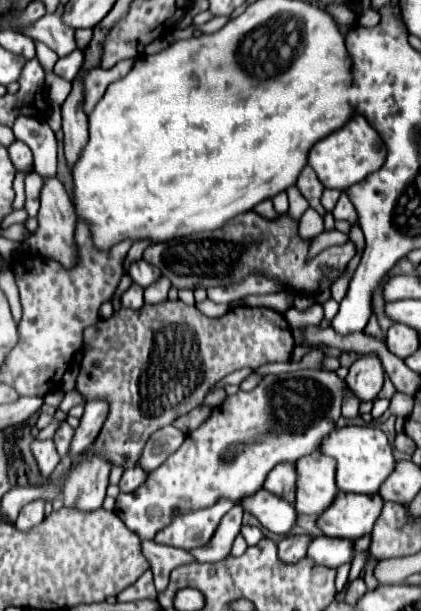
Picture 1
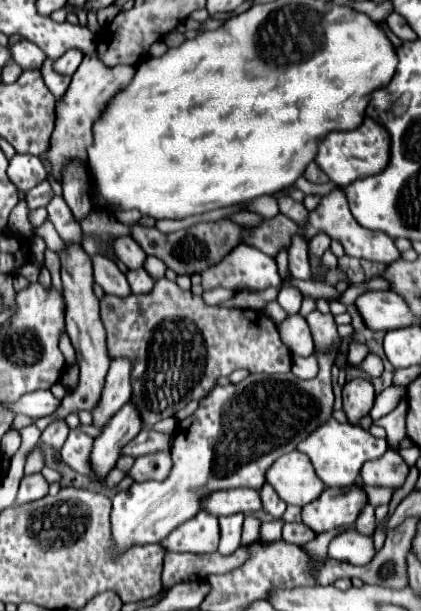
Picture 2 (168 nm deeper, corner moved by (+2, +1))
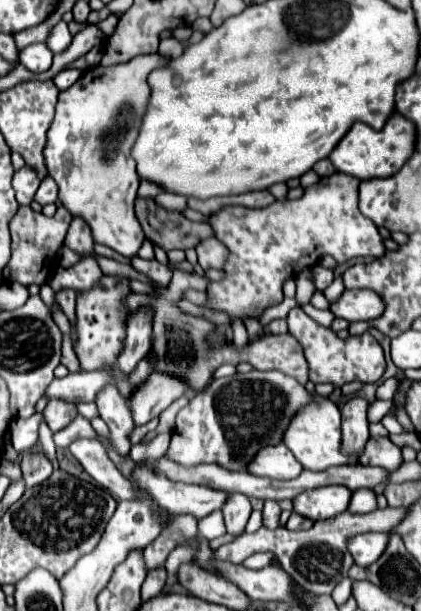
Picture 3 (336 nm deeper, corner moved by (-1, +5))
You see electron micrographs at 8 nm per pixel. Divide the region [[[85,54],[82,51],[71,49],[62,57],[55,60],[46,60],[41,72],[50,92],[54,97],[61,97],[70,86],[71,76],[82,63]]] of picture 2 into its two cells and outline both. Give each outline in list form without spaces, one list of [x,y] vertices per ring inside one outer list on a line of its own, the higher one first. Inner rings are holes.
[[[71,49],[66,51],[59,59],[53,60],[52,68],[60,75],[72,76],[80,66],[80,63],[82,63],[84,57],[85,54],[82,51]]]
[[[46,60],[44,62],[44,66],[41,68],[41,72],[45,81],[45,85],[47,85],[50,92],[54,94],[54,97],[61,97],[64,95],[65,91],[70,86],[71,76],[68,75],[60,75],[54,71],[52,68],[53,60]]]

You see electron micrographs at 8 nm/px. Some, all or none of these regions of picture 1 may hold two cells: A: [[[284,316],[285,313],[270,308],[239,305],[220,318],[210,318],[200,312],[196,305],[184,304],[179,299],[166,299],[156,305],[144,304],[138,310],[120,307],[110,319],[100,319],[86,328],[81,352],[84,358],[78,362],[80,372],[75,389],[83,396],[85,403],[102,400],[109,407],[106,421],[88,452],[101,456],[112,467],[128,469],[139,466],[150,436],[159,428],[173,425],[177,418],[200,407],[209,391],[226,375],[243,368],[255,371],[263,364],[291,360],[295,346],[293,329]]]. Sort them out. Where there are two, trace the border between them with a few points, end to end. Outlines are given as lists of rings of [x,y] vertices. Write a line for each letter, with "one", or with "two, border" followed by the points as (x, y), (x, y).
A: one

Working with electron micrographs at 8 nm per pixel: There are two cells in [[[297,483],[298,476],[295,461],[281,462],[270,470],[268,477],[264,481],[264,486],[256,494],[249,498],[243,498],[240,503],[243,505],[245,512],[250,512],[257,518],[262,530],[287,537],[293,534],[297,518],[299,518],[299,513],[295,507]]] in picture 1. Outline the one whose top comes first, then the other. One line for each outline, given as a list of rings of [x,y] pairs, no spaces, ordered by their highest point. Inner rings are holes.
[[[295,461],[281,462],[270,470],[263,488],[266,491],[273,492],[275,496],[280,496],[290,503],[295,503],[297,483]]]
[[[263,487],[249,498],[240,502],[244,511],[257,518],[262,530],[287,537],[293,534],[299,513],[295,503],[275,496],[273,492],[266,491]]]

